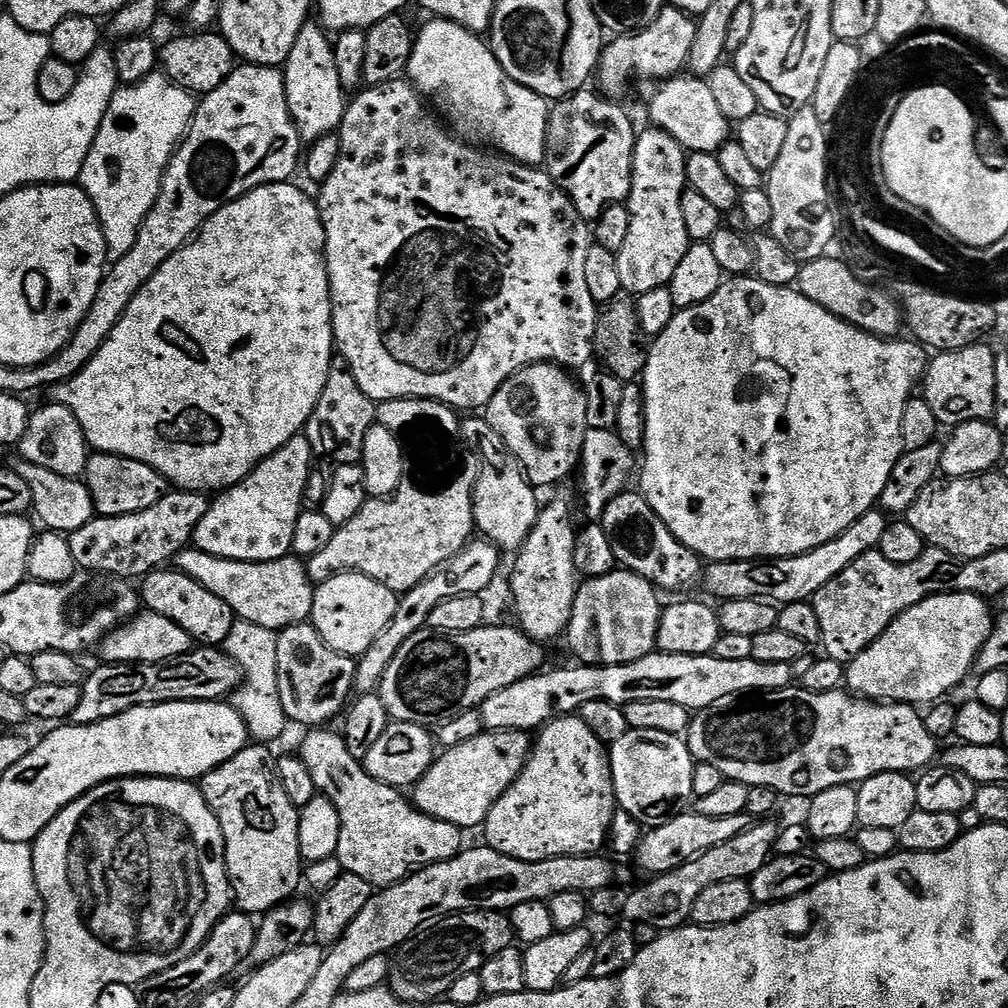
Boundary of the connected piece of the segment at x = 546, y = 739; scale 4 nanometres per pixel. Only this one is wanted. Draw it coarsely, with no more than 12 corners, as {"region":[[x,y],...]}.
{"region":[[579,715],[539,729],[483,843],[526,862],[591,856],[618,807]]}

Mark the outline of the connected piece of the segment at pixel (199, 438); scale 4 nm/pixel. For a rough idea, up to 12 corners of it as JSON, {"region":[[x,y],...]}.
{"region":[[292,182],[219,208],[43,391],[89,449],[219,494],[334,359]]}

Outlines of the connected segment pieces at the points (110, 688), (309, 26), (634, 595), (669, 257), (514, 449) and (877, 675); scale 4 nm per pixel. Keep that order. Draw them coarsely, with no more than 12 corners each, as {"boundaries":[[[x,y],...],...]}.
{"boundaries":[[[220,646],[157,664],[101,663],[71,723],[223,701],[242,679]],[[302,26],[282,65],[288,109],[308,146],[344,117],[329,33]],[[627,570],[577,587],[566,641],[579,663],[657,651],[661,593]],[[636,138],[622,289],[666,288],[689,238],[686,150]],[[551,362],[486,409],[540,490],[577,471],[584,389]],[[989,601],[910,606],[846,665],[847,691],[931,706],[973,675]]]}

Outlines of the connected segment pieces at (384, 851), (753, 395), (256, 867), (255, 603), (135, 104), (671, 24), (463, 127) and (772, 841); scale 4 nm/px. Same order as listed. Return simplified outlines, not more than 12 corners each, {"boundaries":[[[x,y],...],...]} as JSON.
{"boundaries":[[[339,731],[298,755],[338,810],[335,859],[373,886],[462,851],[461,825],[378,782]],[[725,279],[651,341],[638,491],[704,562],[879,505],[930,356]],[[259,742],[199,781],[235,907],[300,884],[300,809]],[[189,546],[174,568],[237,621],[279,634],[312,615],[307,563]],[[163,74],[116,89],[78,179],[112,260],[196,114]],[[666,6],[650,26],[609,39],[599,91],[663,82],[687,65],[697,21]],[[432,18],[406,73],[459,139],[543,165],[549,101]],[[764,818],[674,870],[645,879],[623,919],[685,927],[718,882],[751,881],[776,851]]]}

